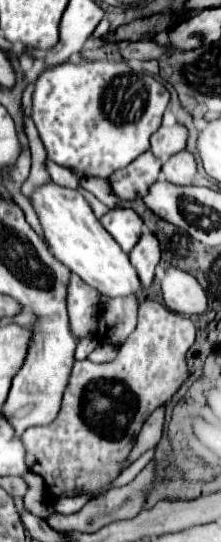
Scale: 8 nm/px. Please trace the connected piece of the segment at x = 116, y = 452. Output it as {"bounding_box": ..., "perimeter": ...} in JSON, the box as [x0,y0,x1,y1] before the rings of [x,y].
{"bounding_box":[21,300,195,496],"perimeter":[[[143,300],[137,328],[119,348],[115,360],[103,364],[77,360],[73,364],[57,418],[47,426],[27,428],[25,438],[21,438],[27,448],[29,468],[43,476],[49,496],[107,490],[149,414],[169,402],[185,382],[185,352],[193,340],[195,324],[191,318],[171,312],[159,302]]]}

